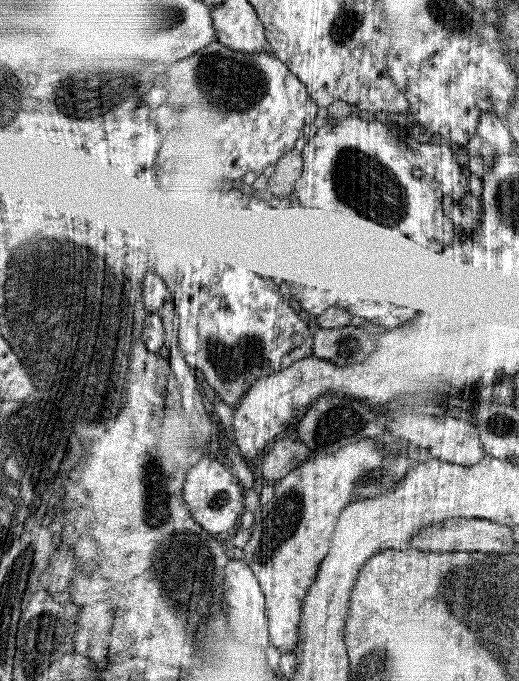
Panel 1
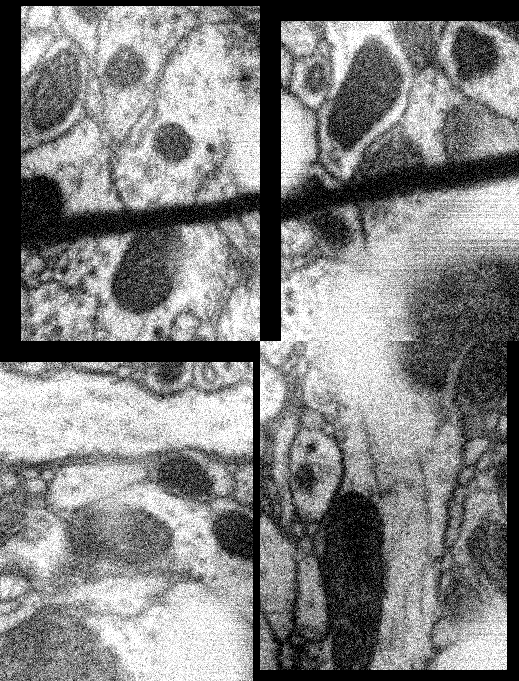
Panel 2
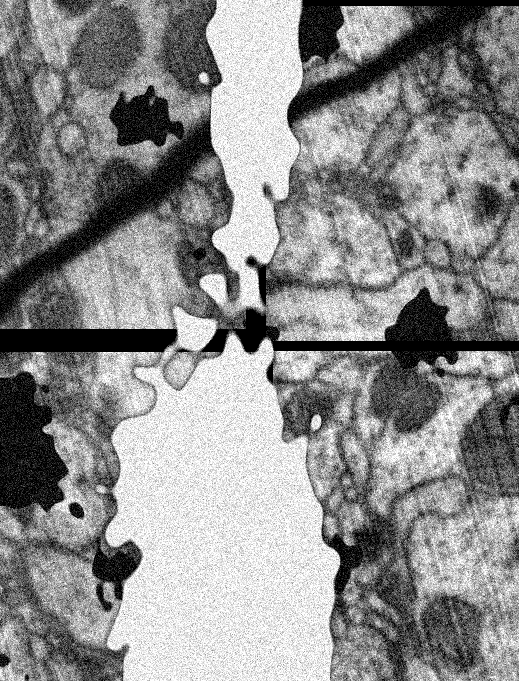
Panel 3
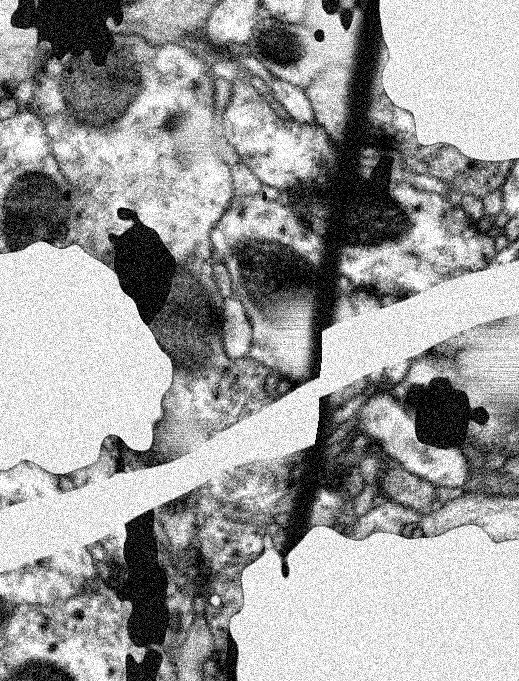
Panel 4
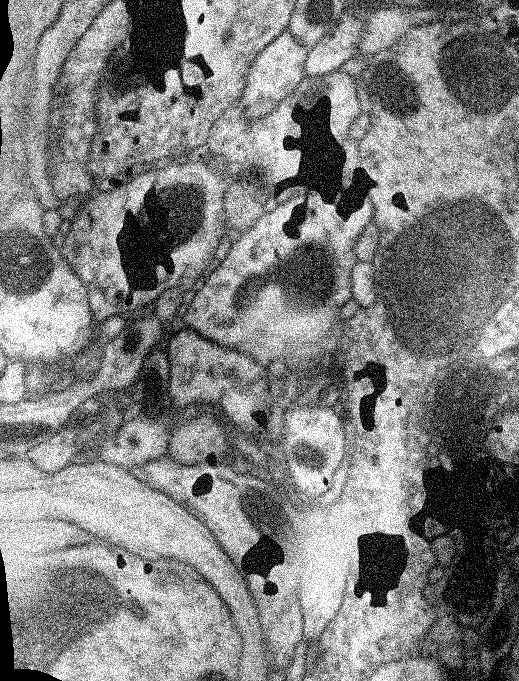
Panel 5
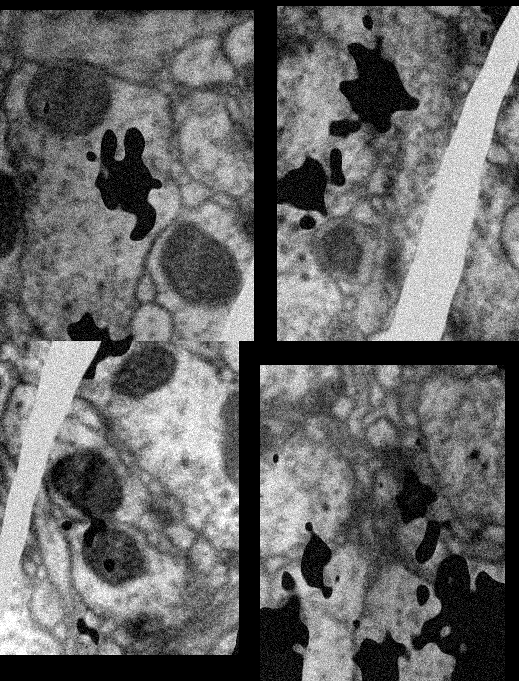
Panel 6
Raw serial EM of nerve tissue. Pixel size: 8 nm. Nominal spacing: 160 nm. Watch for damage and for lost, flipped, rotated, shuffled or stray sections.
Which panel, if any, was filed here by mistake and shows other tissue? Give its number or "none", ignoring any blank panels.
none

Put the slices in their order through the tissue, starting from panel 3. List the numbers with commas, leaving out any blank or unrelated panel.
3, 2, 1, 5, 4, 6

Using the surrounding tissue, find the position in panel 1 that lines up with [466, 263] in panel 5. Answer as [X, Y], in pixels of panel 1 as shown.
[59, 306]

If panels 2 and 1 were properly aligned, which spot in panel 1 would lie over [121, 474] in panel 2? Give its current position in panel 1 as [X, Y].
[386, 424]

